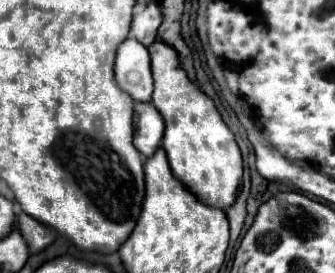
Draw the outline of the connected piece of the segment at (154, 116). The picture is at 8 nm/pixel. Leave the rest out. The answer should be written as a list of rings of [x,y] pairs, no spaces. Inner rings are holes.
[[[150,102],[134,104],[134,146],[150,158],[162,140],[164,122],[160,112]]]

